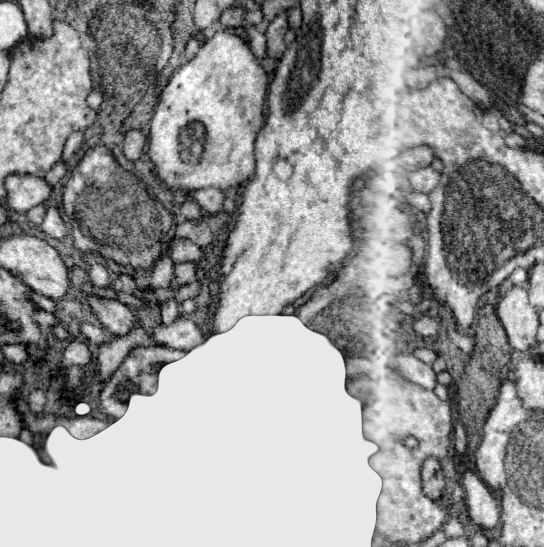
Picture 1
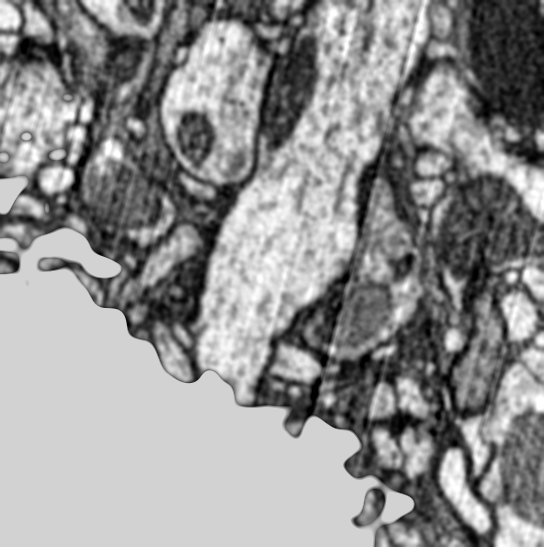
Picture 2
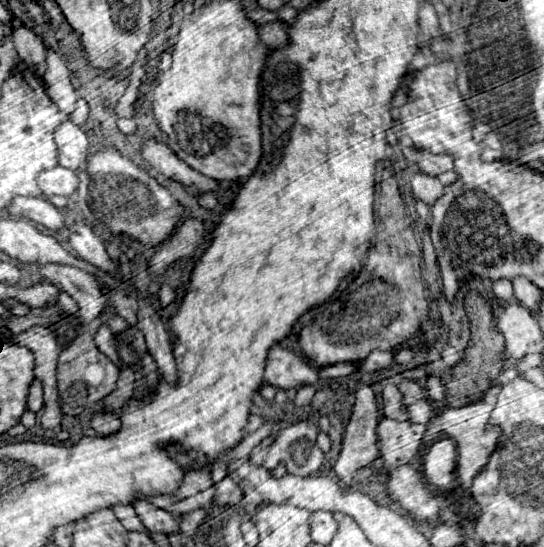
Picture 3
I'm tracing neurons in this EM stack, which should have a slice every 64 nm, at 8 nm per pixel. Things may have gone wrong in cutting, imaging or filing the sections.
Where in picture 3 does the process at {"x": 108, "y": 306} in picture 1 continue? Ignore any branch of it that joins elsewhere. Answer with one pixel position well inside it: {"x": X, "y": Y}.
{"x": 82, "y": 285}

